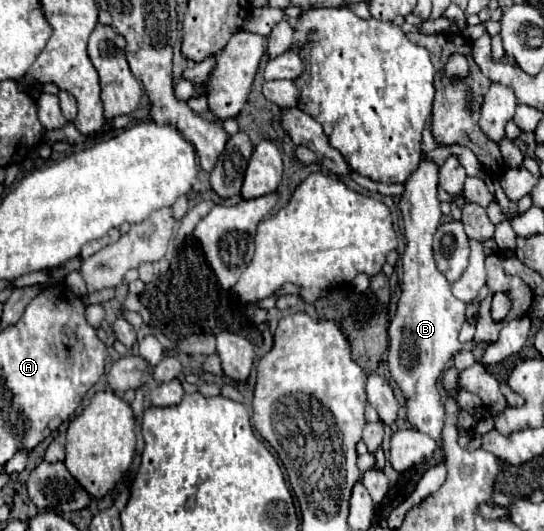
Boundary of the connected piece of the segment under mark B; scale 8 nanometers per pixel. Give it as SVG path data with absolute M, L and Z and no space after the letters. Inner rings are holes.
M430 129L422 137L422 159L418 167L410 173L404 183L404 193L400 197L400 211L404 219L406 233L406 251L402 255L404 279L402 295L398 301L398 311L390 323L390 349L388 349L388 369L402 393L406 395L408 421L422 433L428 433L432 439L442 437L444 427L444 405L438 379L446 369L446 363L452 355L462 349L458 341L458 331L466 321L464 311L466 303L456 299L450 291L450 283L440 271L436 271L436 261L432 257L432 237L442 223L440 199L438 199L438 163L426 155L436 149L436 141Z

